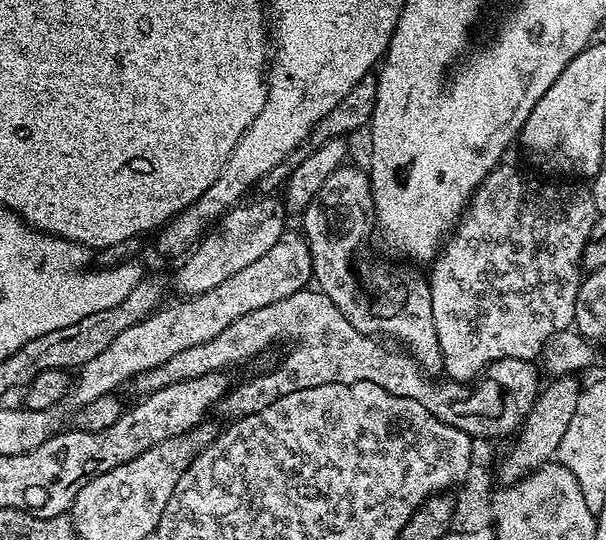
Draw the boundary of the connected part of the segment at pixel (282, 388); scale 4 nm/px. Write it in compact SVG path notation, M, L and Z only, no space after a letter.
M314 287L296 291L296 295L288 295L288 299L280 299L280 303L260 307L260 311L248 311L248 315L236 319L232 327L224 327L216 339L208 339L208 343L188 347L188 351L172 355L168 363L160 363L160 367L143 373L140 381L147 385L147 390L153 391L205 373L230 371L233 365L242 365L257 353L264 352L270 344L278 345L281 341L295 341L298 345L287 351L286 358L271 373L262 373L243 385L235 384L218 402L217 412L222 412L226 419L247 417L256 411L264 411L268 403L276 403L276 399L284 395L292 395L292 391L324 387L328 383L363 381L376 383L376 387L384 387L384 391L392 395L420 403L420 407L471 438L499 439L509 433L510 436L517 434L542 390L537 364L511 357L493 361L471 385L449 379L434 380L409 353L383 343L377 336L356 331L356 327L340 315L340 307Z

